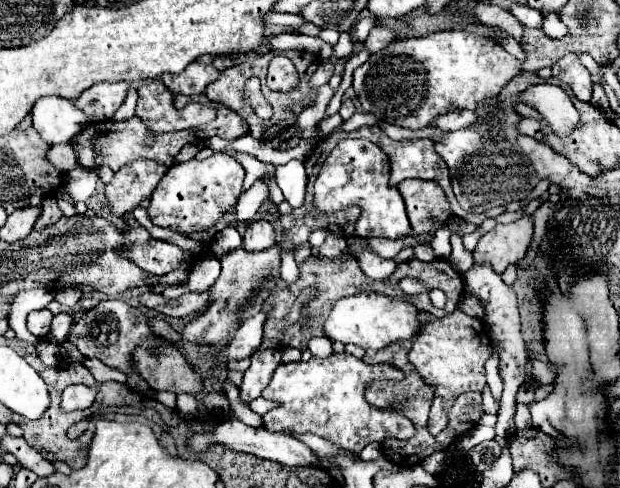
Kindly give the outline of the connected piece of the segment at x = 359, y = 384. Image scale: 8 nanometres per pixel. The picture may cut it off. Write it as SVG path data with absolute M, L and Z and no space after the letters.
M333 353L325 359L311 357L307 363L281 363L261 393L261 397L277 405L263 415L263 427L275 433L313 433L353 453L373 441L413 437L413 423L403 413L373 407L365 399L365 387L383 379L401 381L405 375L393 365L367 365L349 353Z

